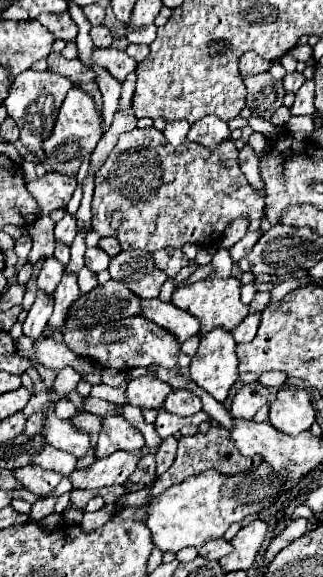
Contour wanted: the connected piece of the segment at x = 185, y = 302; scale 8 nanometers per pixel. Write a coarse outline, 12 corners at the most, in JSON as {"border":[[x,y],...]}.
{"border":[[205,279],[175,289],[171,303],[231,331],[249,315],[241,281]]}

